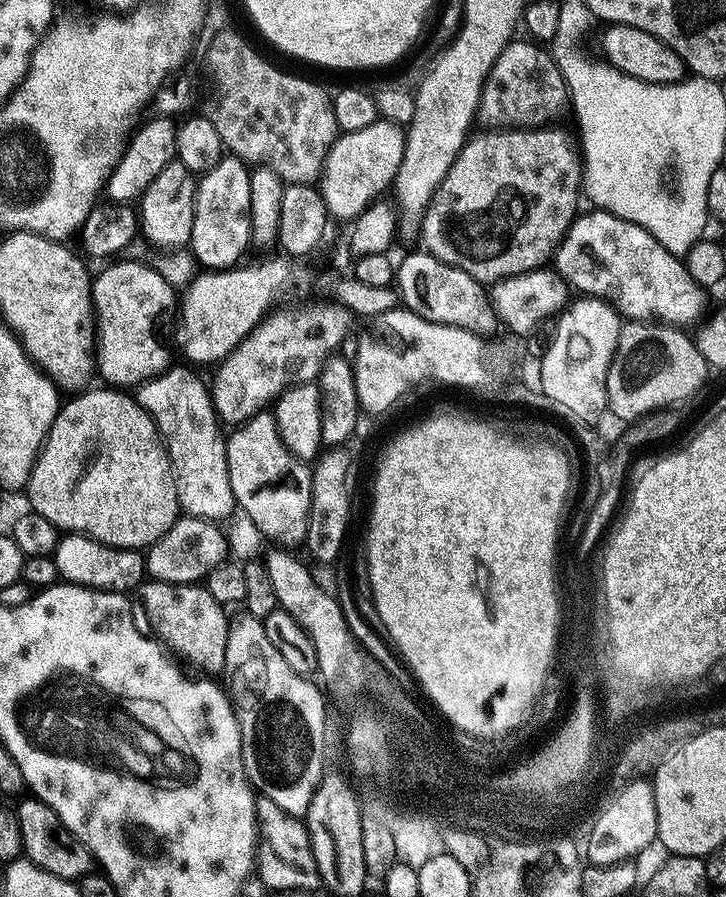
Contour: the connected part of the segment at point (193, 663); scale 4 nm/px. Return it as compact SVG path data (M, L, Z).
M149 579L147 582L140 585L138 595L142 603L146 604L152 621L163 622L160 626L161 630L166 633L162 644L165 649L173 657L185 660L192 668L197 668L197 673L212 674L208 672L223 673L224 659L226 658L226 638L228 637L228 626L230 623L229 617L224 617L226 612L225 605L209 594L207 587L195 584L168 584L165 580Z

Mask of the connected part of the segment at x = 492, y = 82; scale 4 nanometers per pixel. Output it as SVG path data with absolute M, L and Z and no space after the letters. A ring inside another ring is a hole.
M513 39L501 49L480 91L480 103L492 111L496 123L493 125L508 130L536 130L551 125L570 104L568 83L562 78L551 51L539 43L524 40Z

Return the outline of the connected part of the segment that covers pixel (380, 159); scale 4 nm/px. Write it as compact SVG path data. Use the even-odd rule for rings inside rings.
M377 118L370 126L363 130L354 130L337 135L332 148L328 152L328 158L324 163L323 173L318 181L320 193L324 195L324 201L328 207L329 217L358 216L369 204L373 203L384 191L386 193L393 187L393 180L398 174L398 168L402 165L405 129L398 124L391 124L383 118Z

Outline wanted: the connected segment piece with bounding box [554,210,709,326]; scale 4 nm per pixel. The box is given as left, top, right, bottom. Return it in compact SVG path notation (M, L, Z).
M603 210L591 211L585 216L584 213L577 215L568 227L563 242L556 250L555 271L575 291L577 288L580 291L578 293L595 293L592 292L596 288L596 280L592 277L593 256L608 271L611 299L625 317L636 322L656 321L665 326L695 325L705 315L703 312L708 304L709 293L698 282L694 282L694 278L690 278L683 259L670 254L670 250L642 230L642 226L626 222Z

